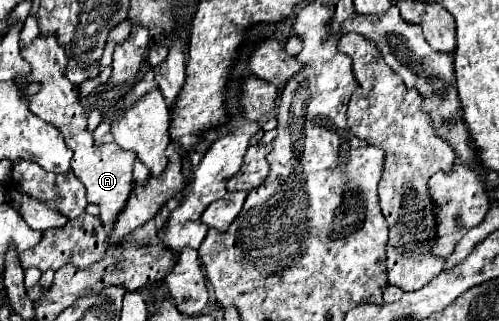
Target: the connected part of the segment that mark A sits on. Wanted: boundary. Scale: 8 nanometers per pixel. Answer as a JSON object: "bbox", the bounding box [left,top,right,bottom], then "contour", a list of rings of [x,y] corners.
{"bbox":[19,35,135,235],"contour":[[[39,35],[33,39],[27,47],[21,47],[21,53],[25,61],[31,65],[31,75],[19,83],[19,89],[23,91],[31,81],[41,81],[41,91],[33,97],[31,101],[31,111],[41,117],[43,121],[57,125],[57,129],[63,133],[67,147],[73,151],[71,159],[71,169],[79,177],[79,181],[87,189],[87,201],[97,203],[101,207],[101,221],[107,233],[111,235],[111,229],[115,227],[115,217],[123,211],[123,205],[127,203],[127,197],[131,195],[131,189],[135,187],[133,181],[133,163],[135,163],[135,153],[119,149],[115,143],[107,145],[95,145],[93,133],[87,129],[87,111],[83,107],[83,99],[79,95],[79,87],[75,87],[67,77],[65,77],[65,67],[67,67],[67,55],[63,53],[63,47],[57,45],[55,37],[45,37]]]}

